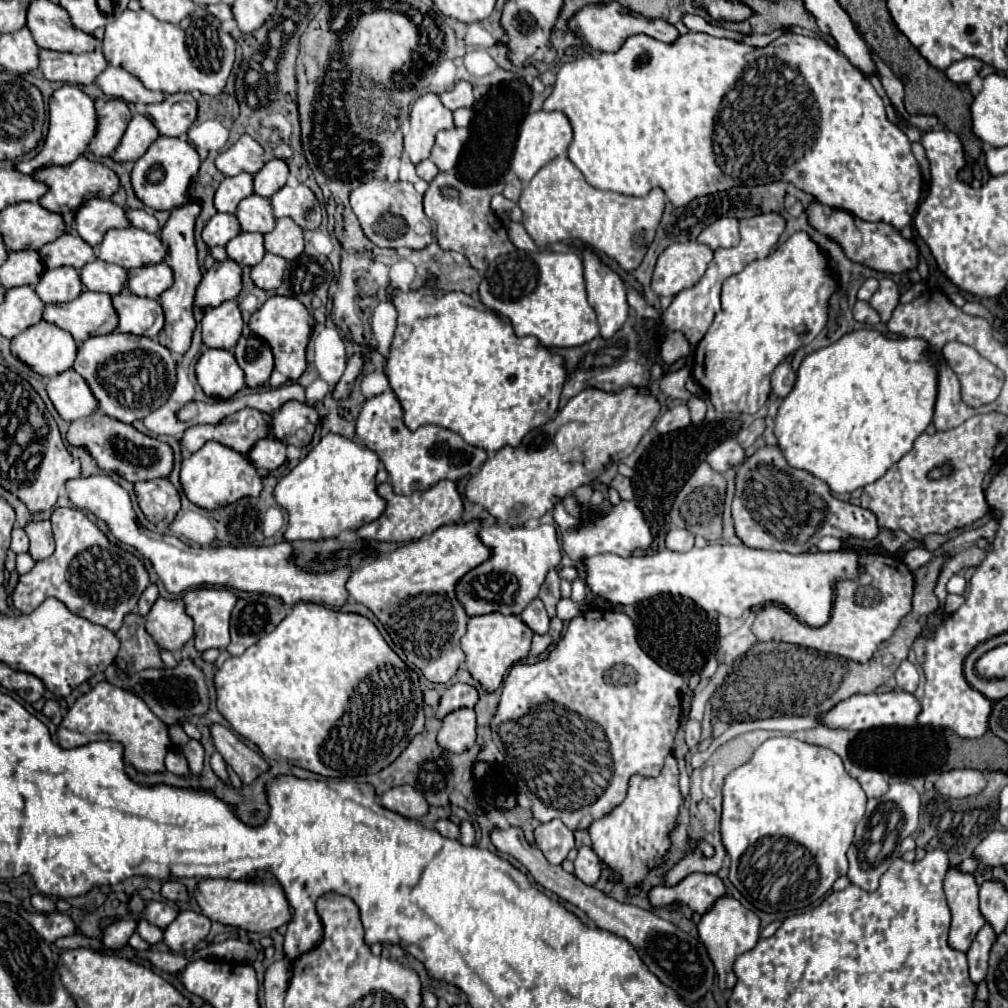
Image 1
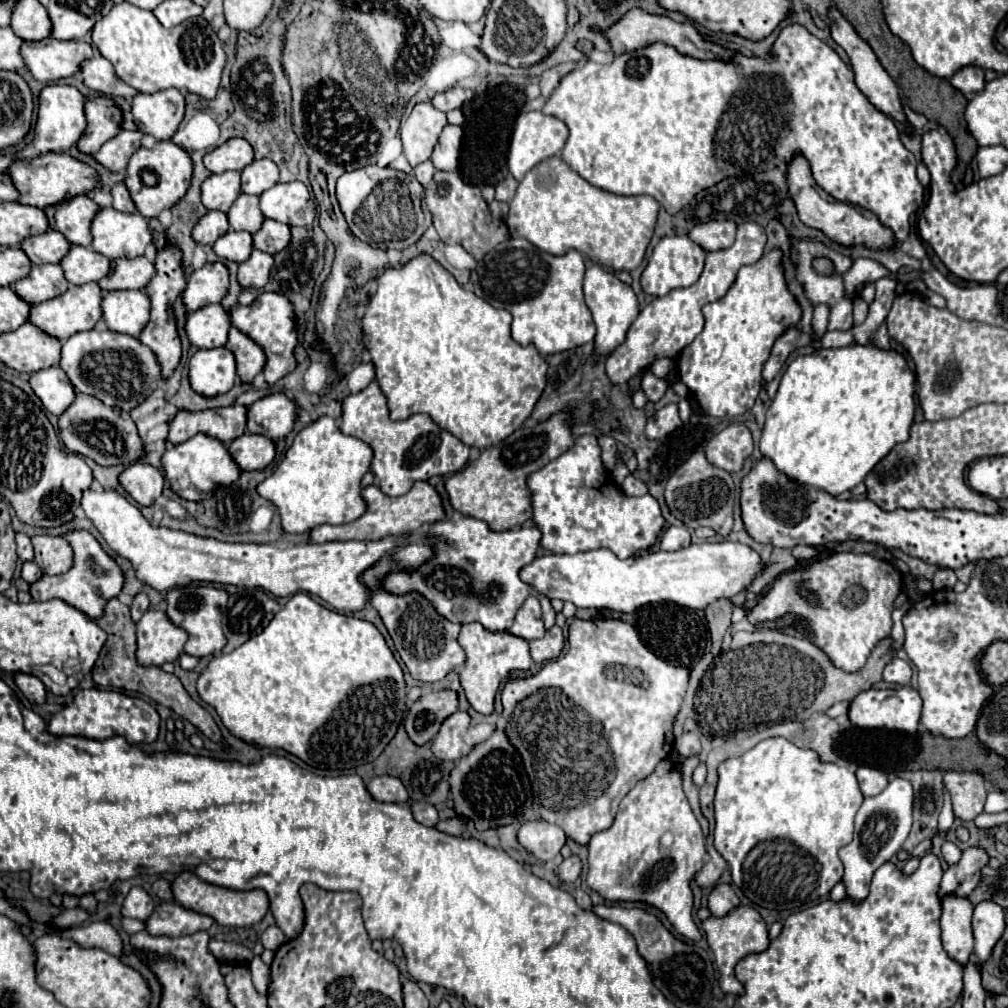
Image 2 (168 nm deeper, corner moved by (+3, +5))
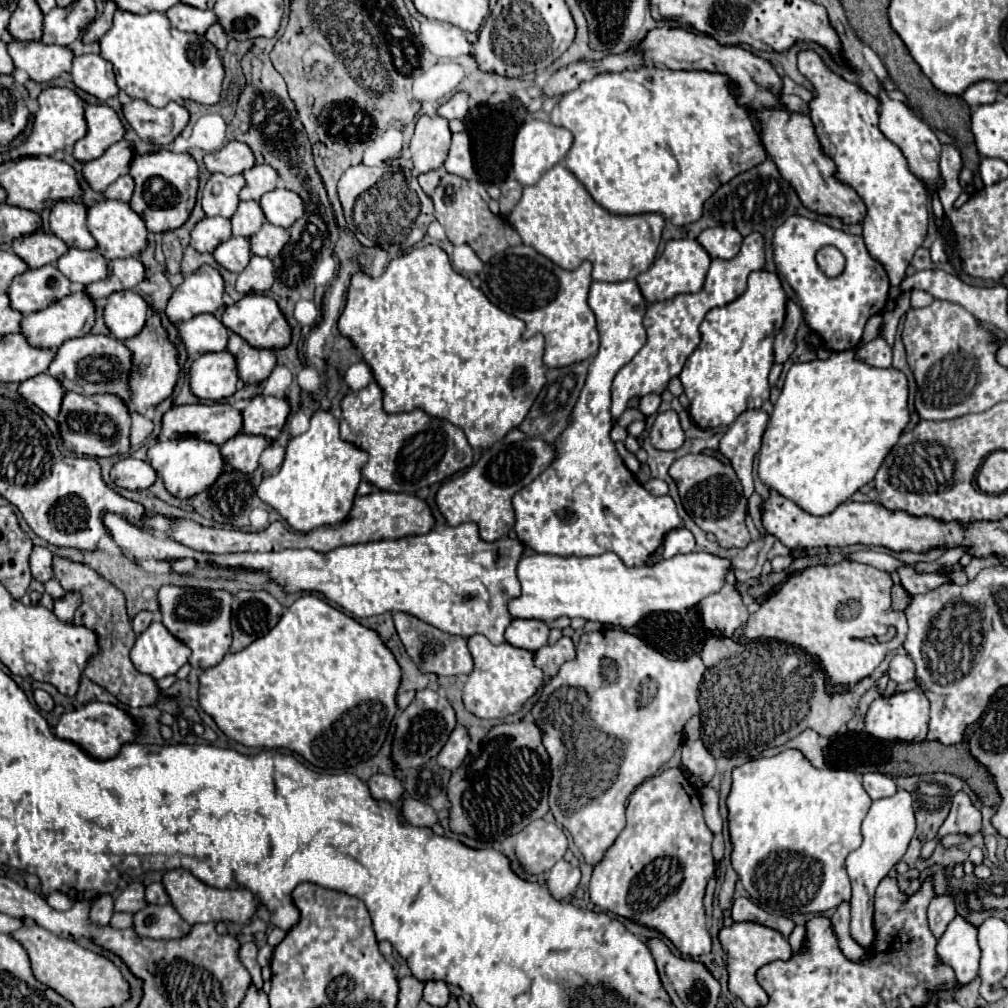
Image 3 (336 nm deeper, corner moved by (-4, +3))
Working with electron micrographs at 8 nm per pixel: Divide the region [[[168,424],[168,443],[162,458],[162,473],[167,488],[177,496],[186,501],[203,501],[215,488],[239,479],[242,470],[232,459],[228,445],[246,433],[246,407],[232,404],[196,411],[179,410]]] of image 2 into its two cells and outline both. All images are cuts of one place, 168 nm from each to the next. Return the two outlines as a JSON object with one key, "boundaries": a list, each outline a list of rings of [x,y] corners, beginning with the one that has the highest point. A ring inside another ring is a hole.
{"boundaries":[[[[240,404],[204,410],[179,410],[169,423],[168,443],[175,446],[203,433],[229,445],[246,433],[247,408]]],[[[199,433],[175,446],[167,445],[162,458],[162,473],[165,475],[167,488],[177,496],[192,502],[203,501],[209,493],[213,493],[220,485],[234,483],[241,475],[241,468],[232,459],[225,443]]]]}

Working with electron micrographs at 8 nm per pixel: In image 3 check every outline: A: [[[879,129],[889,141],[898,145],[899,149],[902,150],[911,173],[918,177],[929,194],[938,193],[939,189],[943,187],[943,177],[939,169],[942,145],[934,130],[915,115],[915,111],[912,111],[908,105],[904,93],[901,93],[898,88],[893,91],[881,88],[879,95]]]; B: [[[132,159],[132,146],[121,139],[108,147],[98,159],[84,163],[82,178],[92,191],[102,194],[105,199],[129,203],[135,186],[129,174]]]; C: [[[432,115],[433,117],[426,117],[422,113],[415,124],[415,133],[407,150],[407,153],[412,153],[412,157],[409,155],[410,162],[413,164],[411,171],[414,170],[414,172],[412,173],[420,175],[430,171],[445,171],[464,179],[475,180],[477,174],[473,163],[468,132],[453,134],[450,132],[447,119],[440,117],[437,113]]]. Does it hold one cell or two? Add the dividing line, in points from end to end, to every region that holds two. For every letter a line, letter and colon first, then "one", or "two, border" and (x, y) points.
A: one
B: two, border (128, 174), (123, 173), (118, 176), (103, 191), (102, 195)
C: two, border (452, 133), (450, 135), (447, 157), (443, 163), (444, 170)

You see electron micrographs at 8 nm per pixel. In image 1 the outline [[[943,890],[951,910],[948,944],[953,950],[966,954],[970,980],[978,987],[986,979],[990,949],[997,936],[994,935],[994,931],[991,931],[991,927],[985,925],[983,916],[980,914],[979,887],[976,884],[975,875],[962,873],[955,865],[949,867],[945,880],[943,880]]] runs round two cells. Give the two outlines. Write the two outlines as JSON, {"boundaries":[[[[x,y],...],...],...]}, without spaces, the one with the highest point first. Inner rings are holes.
{"boundaries":[[[[957,866],[949,867],[943,890],[951,910],[948,944],[953,950],[968,952],[978,932],[984,927],[979,909],[979,887],[975,875],[965,874]]],[[[984,925],[978,932],[968,952],[965,952],[970,980],[976,987],[986,979],[990,949],[994,945],[996,938],[997,936],[994,935],[994,931],[991,931],[991,927]]]]}

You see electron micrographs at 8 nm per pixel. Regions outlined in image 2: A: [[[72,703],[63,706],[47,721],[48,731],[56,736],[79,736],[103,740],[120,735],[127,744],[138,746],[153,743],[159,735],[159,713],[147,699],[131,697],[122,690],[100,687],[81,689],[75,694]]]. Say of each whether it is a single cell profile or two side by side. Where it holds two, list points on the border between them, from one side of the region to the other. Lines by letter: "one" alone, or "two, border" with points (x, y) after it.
A: one

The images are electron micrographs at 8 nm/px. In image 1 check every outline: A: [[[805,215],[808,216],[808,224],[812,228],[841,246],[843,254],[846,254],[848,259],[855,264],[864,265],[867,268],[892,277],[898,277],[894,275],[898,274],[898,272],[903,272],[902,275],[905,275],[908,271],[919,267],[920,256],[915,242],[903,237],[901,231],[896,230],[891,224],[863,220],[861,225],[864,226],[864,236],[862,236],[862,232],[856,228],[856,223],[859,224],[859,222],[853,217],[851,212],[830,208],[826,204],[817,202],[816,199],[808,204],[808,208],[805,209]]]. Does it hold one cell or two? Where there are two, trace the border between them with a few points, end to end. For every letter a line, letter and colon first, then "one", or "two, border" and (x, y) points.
A: one

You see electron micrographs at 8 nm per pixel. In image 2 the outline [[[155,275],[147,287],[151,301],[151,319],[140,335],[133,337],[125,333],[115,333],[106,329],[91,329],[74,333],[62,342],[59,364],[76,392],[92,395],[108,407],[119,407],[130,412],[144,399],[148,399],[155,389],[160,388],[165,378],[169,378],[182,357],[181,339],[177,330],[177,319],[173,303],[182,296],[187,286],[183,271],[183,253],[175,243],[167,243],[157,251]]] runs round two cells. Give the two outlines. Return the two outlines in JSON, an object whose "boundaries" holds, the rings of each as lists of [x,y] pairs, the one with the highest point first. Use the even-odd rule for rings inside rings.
{"boundaries":[[[[167,240],[167,243],[157,251],[156,257],[154,260],[156,273],[146,285],[146,294],[151,301],[151,319],[148,320],[147,326],[143,328],[137,339],[154,351],[165,379],[172,375],[182,357],[181,339],[179,339],[173,303],[185,291],[187,279],[183,271],[183,253],[175,243]]],[[[96,328],[71,335],[67,341],[62,342],[58,365],[67,373],[76,392],[92,395],[104,405],[119,407],[125,412],[130,412],[143,403],[143,400],[148,399],[148,396],[151,396],[155,389],[160,388],[164,381],[159,360],[156,359],[156,355],[150,347],[140,343],[137,337],[125,333],[115,333],[109,328]]]]}

